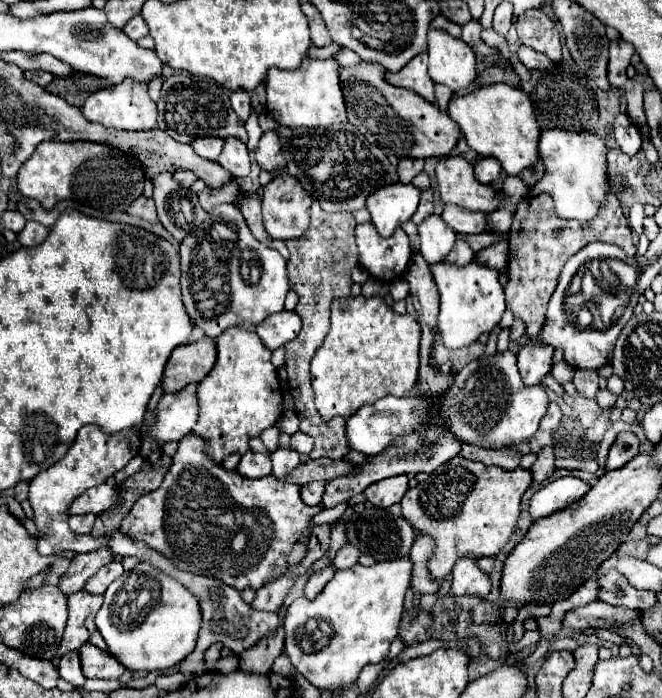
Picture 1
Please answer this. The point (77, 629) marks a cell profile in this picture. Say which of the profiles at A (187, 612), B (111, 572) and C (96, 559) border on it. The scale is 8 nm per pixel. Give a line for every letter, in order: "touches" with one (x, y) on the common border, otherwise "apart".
A: touches (96, 613)
B: touches (92, 593)
C: touches (75, 591)

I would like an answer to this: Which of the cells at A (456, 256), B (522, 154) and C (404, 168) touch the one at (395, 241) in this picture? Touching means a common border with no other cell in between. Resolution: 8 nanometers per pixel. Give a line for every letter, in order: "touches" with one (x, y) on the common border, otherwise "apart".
A: apart
B: apart
C: apart

